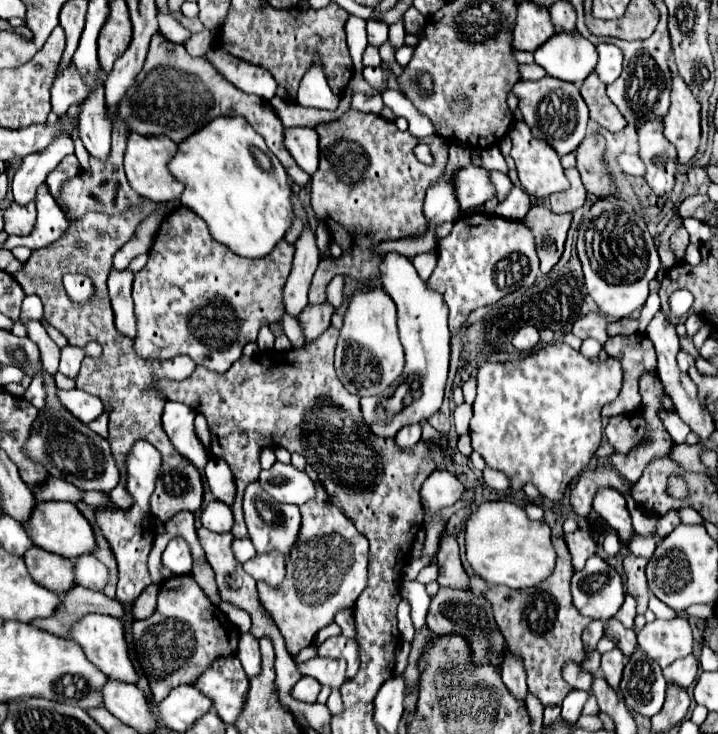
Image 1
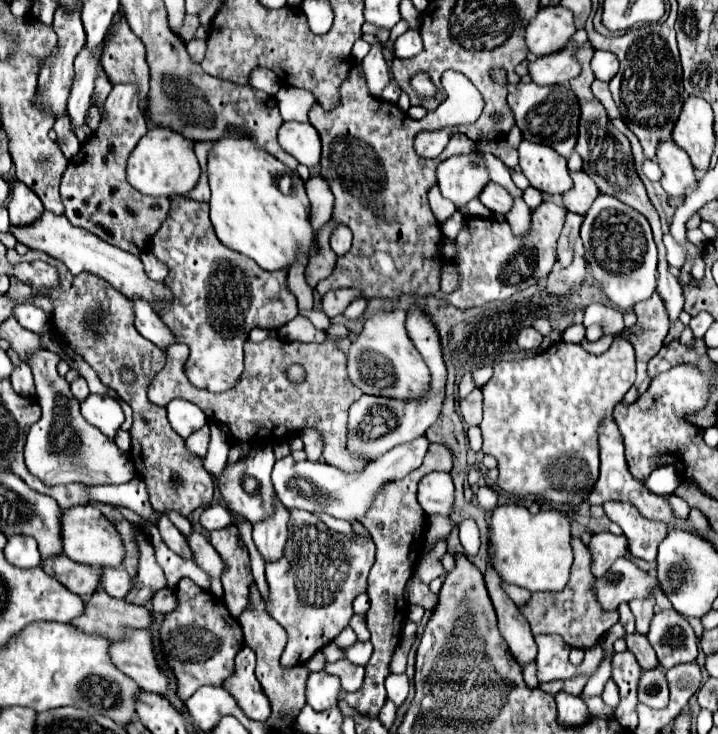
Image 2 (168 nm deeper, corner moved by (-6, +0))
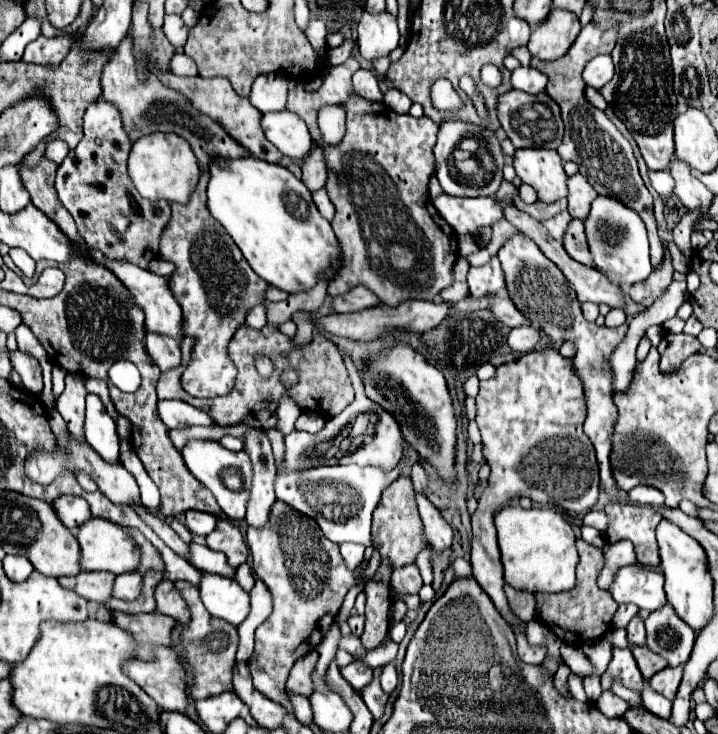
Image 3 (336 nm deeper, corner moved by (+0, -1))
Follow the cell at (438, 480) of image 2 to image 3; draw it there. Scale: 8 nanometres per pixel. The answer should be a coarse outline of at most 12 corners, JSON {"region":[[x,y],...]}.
{"region":[[419,463],[411,469],[417,493],[427,491],[429,475]]}

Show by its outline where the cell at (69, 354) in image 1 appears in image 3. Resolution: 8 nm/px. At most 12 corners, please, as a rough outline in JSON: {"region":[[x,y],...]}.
{"region":[[67,373],[55,409],[83,441],[83,377]]}

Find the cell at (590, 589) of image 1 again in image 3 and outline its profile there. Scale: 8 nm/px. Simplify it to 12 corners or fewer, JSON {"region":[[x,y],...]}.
{"region":[[621,567],[607,591],[655,611],[667,603],[661,573]]}

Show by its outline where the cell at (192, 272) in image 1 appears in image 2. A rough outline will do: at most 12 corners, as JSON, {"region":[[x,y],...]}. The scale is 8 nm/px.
{"region":[[173,196],[151,252],[197,388],[231,390],[251,328],[299,314],[287,272],[221,244]]}

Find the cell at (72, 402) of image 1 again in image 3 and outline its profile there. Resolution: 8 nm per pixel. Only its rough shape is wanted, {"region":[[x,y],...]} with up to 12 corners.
{"region":[[87,395],[83,429],[105,461],[119,461],[119,437],[97,395]]}

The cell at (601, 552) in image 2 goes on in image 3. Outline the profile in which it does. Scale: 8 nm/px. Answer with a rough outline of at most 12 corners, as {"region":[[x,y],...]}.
{"region":[[629,541],[603,547],[605,565],[597,585],[607,589],[615,571],[637,563]]}

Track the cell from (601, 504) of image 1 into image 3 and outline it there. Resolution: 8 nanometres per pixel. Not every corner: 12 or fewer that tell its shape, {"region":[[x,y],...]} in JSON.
{"region":[[607,503],[607,541],[629,539],[637,563],[657,567],[651,507]]}

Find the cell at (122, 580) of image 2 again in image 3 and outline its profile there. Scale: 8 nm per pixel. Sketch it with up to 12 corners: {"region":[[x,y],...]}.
{"region":[[141,575],[115,577],[113,597],[133,601],[141,593]]}

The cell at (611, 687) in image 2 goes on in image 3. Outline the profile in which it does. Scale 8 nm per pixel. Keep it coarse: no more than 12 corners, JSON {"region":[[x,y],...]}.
{"region":[[585,677],[585,693],[597,701],[603,693],[597,677]]}

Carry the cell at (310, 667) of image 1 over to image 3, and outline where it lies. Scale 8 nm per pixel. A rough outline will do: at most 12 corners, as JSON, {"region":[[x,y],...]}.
{"region":[[361,661],[341,667],[341,675],[361,691],[373,679],[373,669]]}

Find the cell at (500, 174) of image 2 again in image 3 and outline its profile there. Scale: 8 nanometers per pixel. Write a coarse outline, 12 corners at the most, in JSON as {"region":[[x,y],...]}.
{"region":[[519,195],[513,197],[517,209],[537,221],[545,221],[567,209],[567,199],[553,203],[537,201],[525,205]]}

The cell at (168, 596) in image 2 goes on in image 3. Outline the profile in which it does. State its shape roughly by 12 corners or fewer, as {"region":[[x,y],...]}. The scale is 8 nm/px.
{"region":[[173,583],[157,585],[157,611],[179,623],[189,621],[183,597]]}

